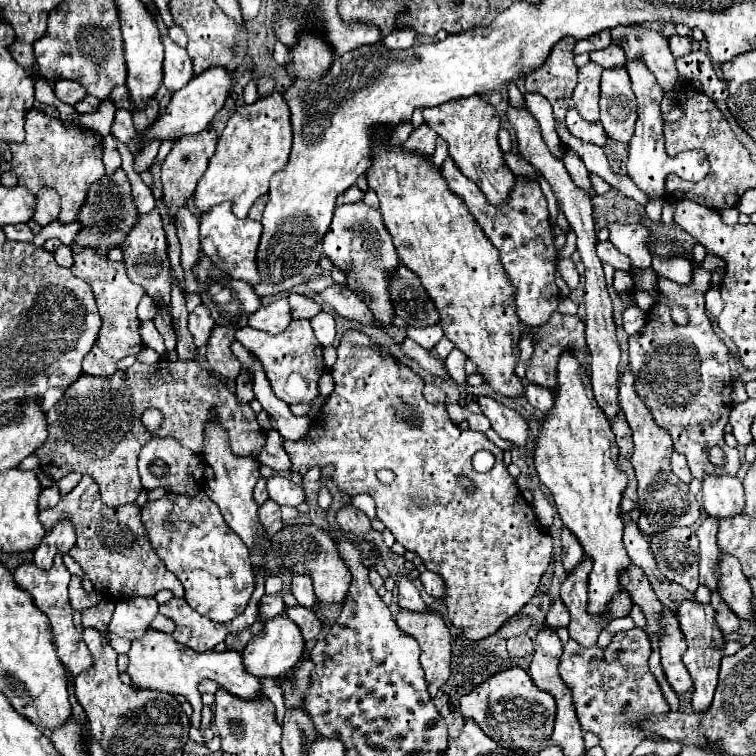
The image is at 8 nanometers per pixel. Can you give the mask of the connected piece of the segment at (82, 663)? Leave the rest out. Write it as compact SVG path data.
M57 557L53 569L49 573L45 571L39 571L33 563L23 563L21 567L15 569L13 573L15 577L15 583L17 587L25 589L31 597L33 597L33 603L37 605L37 609L41 613L45 613L49 617L49 623L51 623L51 629L55 633L55 641L57 641L57 655L59 659L63 661L63 665L69 669L69 673L73 677L77 677L79 673L87 671L91 665L93 665L93 657L87 649L87 645L83 643L81 639L81 633L75 629L73 625L73 609L69 605L69 597L67 597L67 585L69 585L69 579L71 579L71 573L65 569L61 557Z

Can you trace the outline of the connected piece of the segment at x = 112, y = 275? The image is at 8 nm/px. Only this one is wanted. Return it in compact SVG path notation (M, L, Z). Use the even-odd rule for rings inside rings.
M73 245L73 267L71 273L83 281L87 281L93 289L95 303L99 307L99 315L103 319L99 337L93 349L87 353L83 361L83 373L95 377L111 377L117 371L117 363L127 355L137 355L143 349L141 335L139 335L139 319L137 319L137 305L145 295L145 289L129 281L125 273L125 265L119 261L109 261L107 257L99 255L91 247Z

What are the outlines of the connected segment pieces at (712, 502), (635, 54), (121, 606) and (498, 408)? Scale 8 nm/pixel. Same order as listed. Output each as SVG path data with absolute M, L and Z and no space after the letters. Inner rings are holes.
M715 477L703 479L701 501L705 511L715 519L729 519L741 515L745 509L743 485L737 477Z
M617 25L611 29L611 43L619 45L625 51L627 61L641 59L655 75L663 91L675 89L679 73L675 69L669 41L663 33L645 29L641 25Z
M133 597L125 601L117 601L113 619L107 627L109 633L117 633L123 639L135 641L141 639L157 615L155 597Z
M477 397L477 403L481 407L481 413L491 421L491 427L497 431L501 439L517 447L525 447L529 437L529 425L517 411L507 409L493 397Z

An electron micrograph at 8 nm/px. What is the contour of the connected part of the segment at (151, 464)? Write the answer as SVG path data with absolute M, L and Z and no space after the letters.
M153 437L145 449L141 449L139 453L139 473L141 473L141 483L143 489L157 489L163 487L167 493L175 493L175 495L193 495L197 487L201 487L203 483L203 469L205 469L205 459L181 445L177 445L177 441L173 441L171 437L161 439L161 437Z

